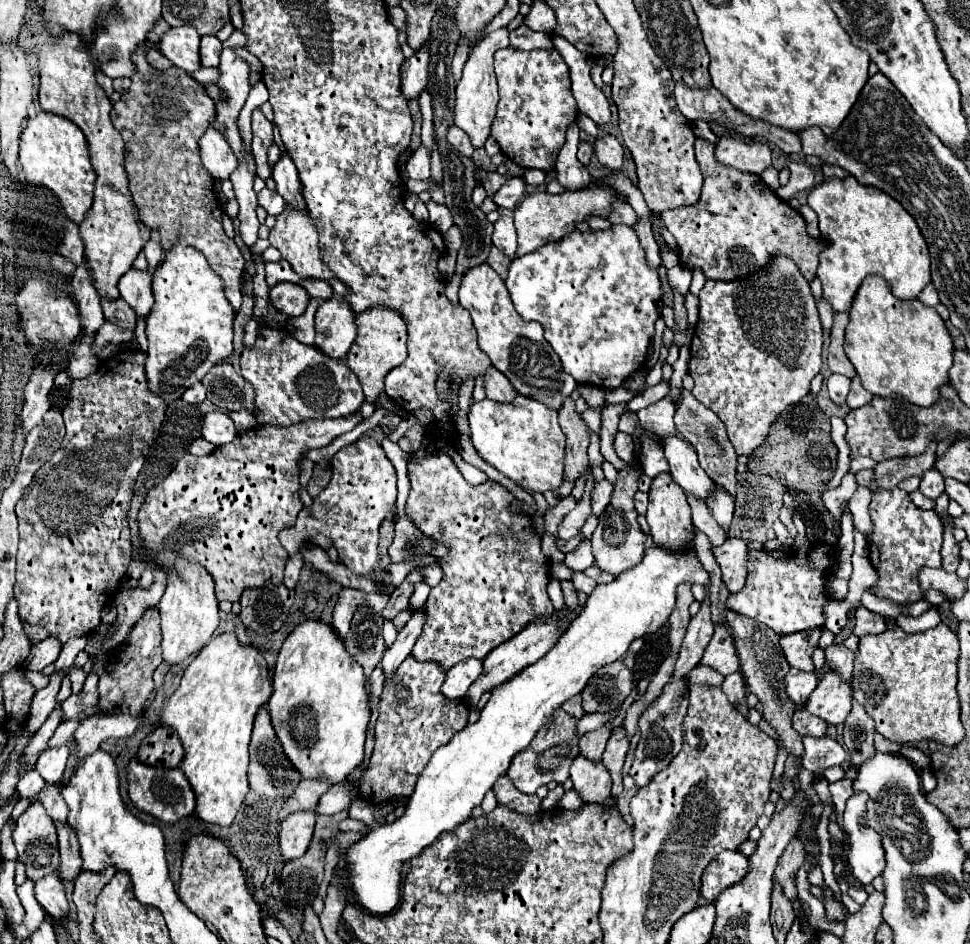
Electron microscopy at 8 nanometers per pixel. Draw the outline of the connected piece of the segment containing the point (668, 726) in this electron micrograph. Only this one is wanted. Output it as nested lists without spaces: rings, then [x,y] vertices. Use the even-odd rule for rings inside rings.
[[[681,678],[681,680],[671,680],[661,696],[657,700],[653,700],[645,710],[643,714],[639,716],[639,728],[641,728],[641,738],[639,738],[639,744],[637,744],[637,750],[635,750],[635,760],[633,760],[633,766],[631,766],[631,776],[635,780],[635,784],[641,788],[641,786],[647,786],[649,780],[659,772],[663,770],[671,758],[681,750],[681,744],[683,744],[683,732],[681,732],[681,726],[683,726],[683,718],[687,714],[687,706],[689,706],[689,690],[687,690],[687,680]]]

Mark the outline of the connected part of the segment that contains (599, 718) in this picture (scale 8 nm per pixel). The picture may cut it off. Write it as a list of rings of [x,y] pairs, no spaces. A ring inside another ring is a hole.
[[[619,708],[614,709],[608,713],[594,713],[585,714],[577,723],[577,734],[582,736],[583,734],[596,730],[607,722],[612,722],[619,713]]]

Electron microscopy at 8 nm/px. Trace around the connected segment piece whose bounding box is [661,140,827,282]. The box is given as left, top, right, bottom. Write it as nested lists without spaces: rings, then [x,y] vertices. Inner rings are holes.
[[[695,140],[695,156],[703,174],[703,190],[699,200],[691,206],[681,206],[677,210],[663,210],[661,214],[665,226],[677,240],[679,264],[689,270],[701,270],[707,280],[731,282],[731,280],[747,278],[751,276],[751,272],[755,274],[767,270],[775,254],[785,254],[799,266],[803,278],[807,282],[813,282],[819,264],[819,254],[827,242],[823,238],[811,238],[807,234],[807,224],[803,216],[787,202],[777,198],[775,192],[769,190],[763,182],[759,182],[759,176],[747,176],[743,172],[735,172],[733,168],[723,168],[713,156],[711,142]]]

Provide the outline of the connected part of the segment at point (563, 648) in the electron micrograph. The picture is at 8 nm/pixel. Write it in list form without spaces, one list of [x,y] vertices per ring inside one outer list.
[[[693,542],[687,544],[685,548],[679,548],[679,550],[653,546],[651,550],[645,552],[645,558],[637,568],[631,568],[631,570],[619,574],[611,584],[597,586],[589,594],[589,600],[587,600],[585,608],[581,610],[581,614],[571,622],[569,632],[559,638],[559,642],[547,652],[547,656],[543,656],[539,662],[527,666],[525,670],[521,670],[519,674],[509,678],[507,682],[499,684],[493,690],[491,700],[481,710],[479,720],[475,724],[467,724],[459,734],[453,736],[453,740],[449,744],[441,746],[431,756],[427,768],[421,772],[421,776],[417,780],[415,792],[411,794],[411,798],[407,802],[407,812],[401,818],[397,818],[393,824],[377,826],[373,822],[371,806],[365,800],[355,800],[351,804],[351,808],[349,808],[349,816],[357,818],[357,820],[363,820],[371,828],[367,832],[367,836],[363,836],[357,844],[347,848],[347,854],[345,854],[345,858],[349,862],[347,864],[349,888],[355,892],[357,904],[361,904],[365,910],[369,910],[375,916],[383,916],[383,914],[391,912],[399,904],[399,898],[401,898],[399,886],[401,886],[401,866],[403,866],[403,862],[417,856],[425,846],[435,842],[435,838],[441,832],[453,830],[457,824],[467,820],[469,814],[473,812],[473,808],[479,806],[481,800],[485,798],[485,794],[493,788],[497,776],[505,774],[509,770],[511,760],[515,758],[515,754],[519,754],[519,752],[523,752],[523,750],[527,750],[531,746],[535,734],[545,724],[551,722],[553,712],[557,708],[561,708],[563,702],[567,702],[569,698],[581,694],[583,688],[587,686],[589,678],[601,666],[623,658],[635,638],[657,632],[669,620],[669,616],[671,616],[671,612],[675,608],[675,602],[677,602],[677,586],[679,584],[683,584],[683,582],[705,584],[707,580],[709,580],[709,574],[705,572],[703,564],[699,562]]]

